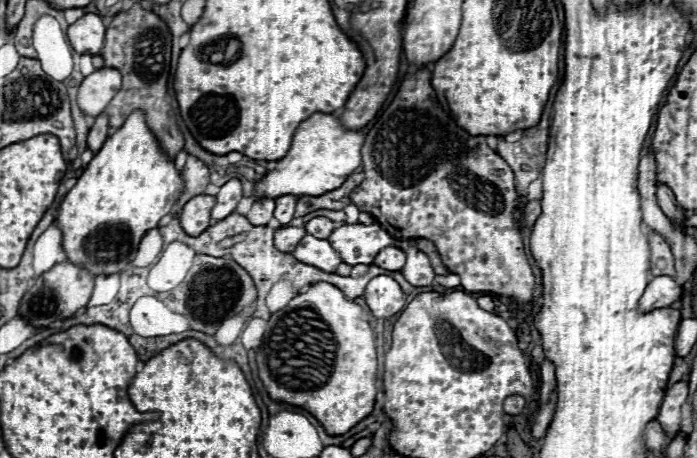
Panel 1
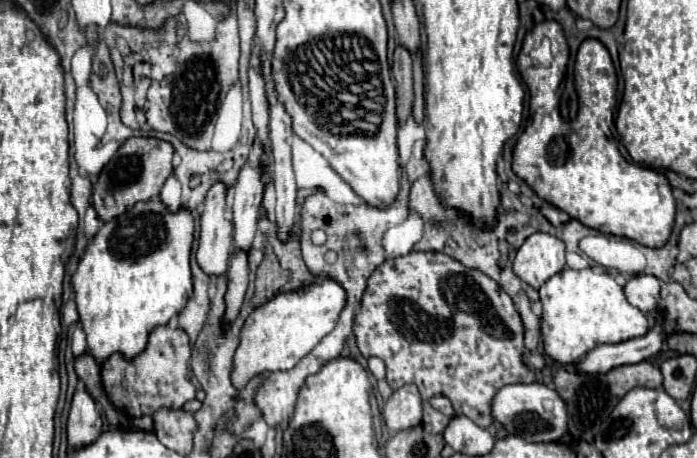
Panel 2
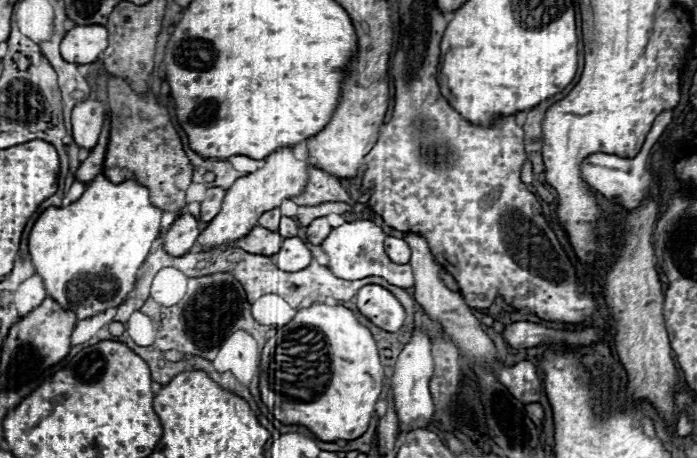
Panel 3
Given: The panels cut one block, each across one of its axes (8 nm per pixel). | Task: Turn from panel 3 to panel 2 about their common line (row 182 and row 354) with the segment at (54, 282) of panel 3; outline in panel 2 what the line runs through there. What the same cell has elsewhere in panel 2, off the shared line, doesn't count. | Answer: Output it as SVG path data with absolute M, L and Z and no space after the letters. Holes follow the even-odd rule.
M154 198L150 202L138 202L130 212L102 224L102 228L98 230L98 234L94 236L94 240L88 244L86 252L80 258L78 270L72 276L72 288L74 288L74 300L76 300L76 310L80 316L80 324L84 328L86 334L86 342L88 342L88 354L92 354L92 358L96 358L96 362L106 362L112 354L122 354L124 360L132 360L134 356L138 356L140 352L144 352L146 342L148 342L148 334L162 324L168 324L168 320L172 316L176 316L188 302L188 298L192 296L192 274L190 274L190 248L192 248L192 240L194 240L194 220L190 216L188 210L178 210L176 214L168 212L166 206Z

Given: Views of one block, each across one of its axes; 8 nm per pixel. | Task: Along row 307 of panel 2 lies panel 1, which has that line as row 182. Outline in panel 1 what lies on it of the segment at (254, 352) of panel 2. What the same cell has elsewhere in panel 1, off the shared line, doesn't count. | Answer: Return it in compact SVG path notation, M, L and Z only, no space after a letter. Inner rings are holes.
M316 112L296 128L288 154L256 184L254 198L278 198L286 194L322 196L324 192L336 190L360 166L362 144L362 130L346 130L334 114Z

